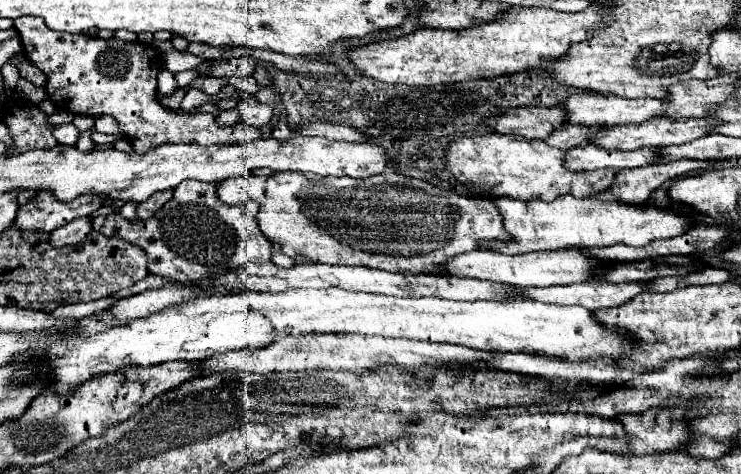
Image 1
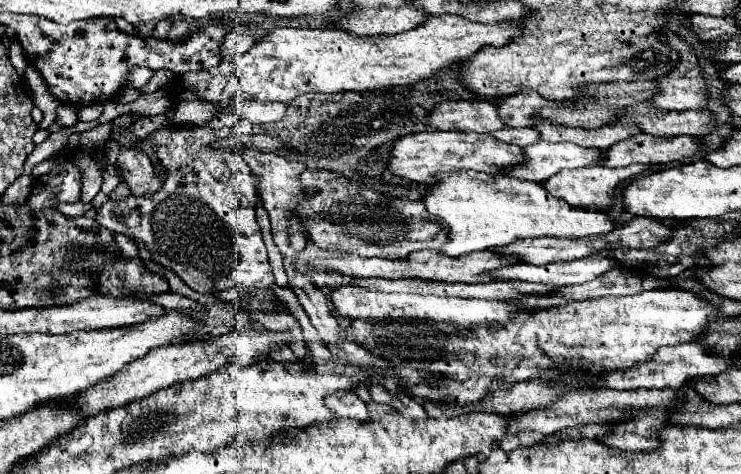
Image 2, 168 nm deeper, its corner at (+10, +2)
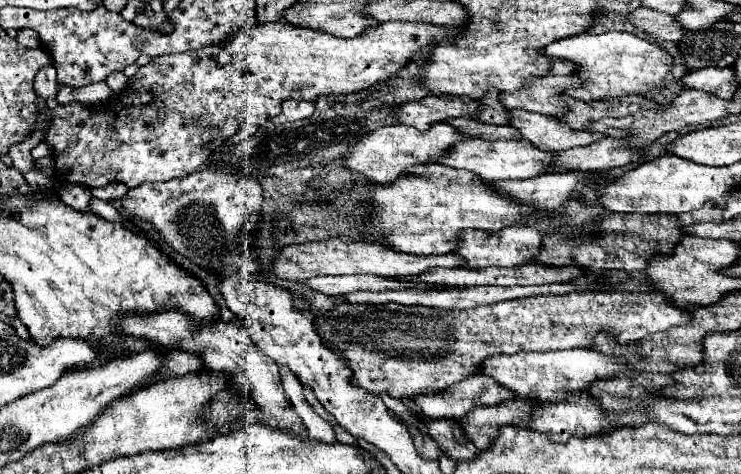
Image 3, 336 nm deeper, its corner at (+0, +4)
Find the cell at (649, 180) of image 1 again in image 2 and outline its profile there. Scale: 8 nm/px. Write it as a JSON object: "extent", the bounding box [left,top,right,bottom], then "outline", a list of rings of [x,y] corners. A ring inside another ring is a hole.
{"extent":[540,165,648,209],"outline":[[[594,165],[594,167],[584,167],[584,169],[564,169],[558,171],[556,175],[552,175],[550,179],[542,181],[540,185],[552,193],[554,197],[566,201],[572,207],[584,207],[584,209],[606,209],[612,203],[612,195],[618,183],[622,183],[628,177],[636,177],[642,175],[644,169],[648,169],[648,165],[628,165],[628,167],[602,167],[602,165]]]}

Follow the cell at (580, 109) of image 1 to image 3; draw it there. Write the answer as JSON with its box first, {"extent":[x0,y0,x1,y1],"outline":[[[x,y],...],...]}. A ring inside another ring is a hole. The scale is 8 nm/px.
{"extent":[476,89,510,125],"outline":[[[490,89],[490,93],[486,93],[486,97],[480,101],[480,117],[476,117],[478,121],[484,123],[494,123],[494,125],[508,125],[510,123],[510,111],[498,101],[498,97],[502,95],[502,91],[498,89]]]}

